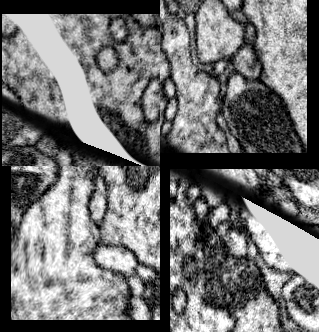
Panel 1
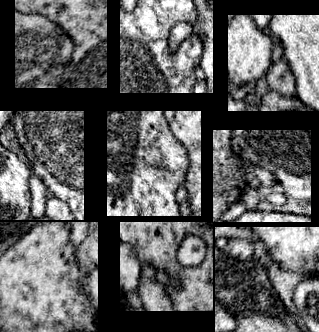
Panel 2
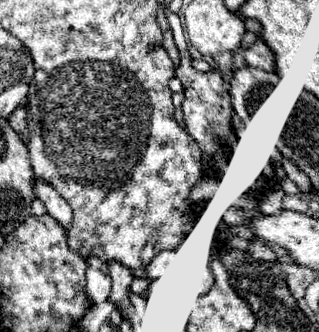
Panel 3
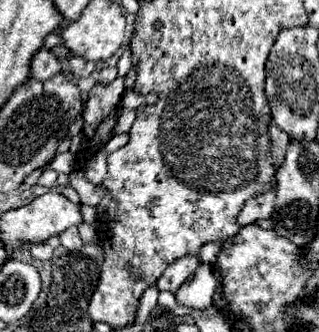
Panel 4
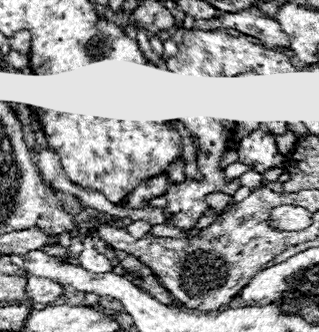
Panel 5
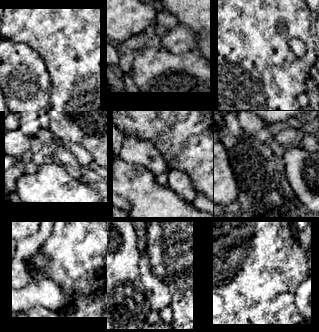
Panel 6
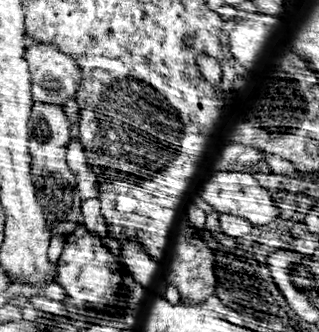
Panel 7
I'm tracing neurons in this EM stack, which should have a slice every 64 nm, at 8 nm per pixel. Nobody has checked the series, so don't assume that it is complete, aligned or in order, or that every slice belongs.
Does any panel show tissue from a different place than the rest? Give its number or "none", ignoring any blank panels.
5

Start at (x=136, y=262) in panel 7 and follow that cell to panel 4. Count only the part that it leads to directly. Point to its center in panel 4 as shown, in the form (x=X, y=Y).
(x=174, y=277)

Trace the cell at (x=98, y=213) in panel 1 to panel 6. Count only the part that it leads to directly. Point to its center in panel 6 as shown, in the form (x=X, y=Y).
(x=158, y=293)

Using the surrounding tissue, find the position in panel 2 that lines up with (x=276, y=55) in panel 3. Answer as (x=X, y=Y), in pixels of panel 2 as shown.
(x=300, y=74)

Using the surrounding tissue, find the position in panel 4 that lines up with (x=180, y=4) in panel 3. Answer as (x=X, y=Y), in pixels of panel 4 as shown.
(x=131, y=9)

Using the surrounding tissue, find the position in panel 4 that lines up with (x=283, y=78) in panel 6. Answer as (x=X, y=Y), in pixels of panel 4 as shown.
(x=150, y=81)

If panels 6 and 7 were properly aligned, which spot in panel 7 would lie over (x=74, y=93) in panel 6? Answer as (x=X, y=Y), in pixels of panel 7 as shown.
(x=102, y=92)

